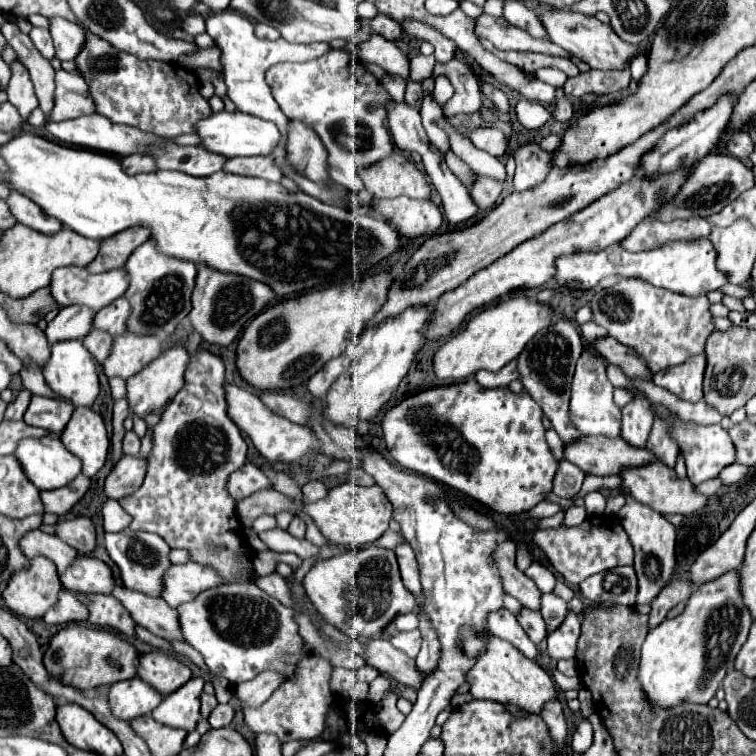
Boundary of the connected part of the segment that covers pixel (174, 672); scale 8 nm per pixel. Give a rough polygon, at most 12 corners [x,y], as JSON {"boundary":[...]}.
{"boundary":[[172,654],[140,656],[138,678],[162,696],[192,672]]}

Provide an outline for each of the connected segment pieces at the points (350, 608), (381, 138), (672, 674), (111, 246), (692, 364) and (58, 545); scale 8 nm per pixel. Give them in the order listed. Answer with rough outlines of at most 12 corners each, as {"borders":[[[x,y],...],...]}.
{"borders":[[[396,554],[318,560],[302,586],[328,624],[378,638],[414,610]],[[346,50],[266,82],[336,168],[392,154],[382,84]],[[736,572],[650,630],[638,682],[652,708],[708,704],[752,616]],[[130,228],[100,240],[90,274],[122,268],[148,240],[148,228]],[[706,354],[654,376],[688,402],[702,400]],[[32,530],[20,540],[32,560],[44,556],[62,574],[78,556],[58,536]]]}

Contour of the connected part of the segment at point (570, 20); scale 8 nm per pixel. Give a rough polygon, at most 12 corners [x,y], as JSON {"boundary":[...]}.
{"boundary":[[552,10],[552,42],[596,70],[624,70],[640,54],[594,16]]}

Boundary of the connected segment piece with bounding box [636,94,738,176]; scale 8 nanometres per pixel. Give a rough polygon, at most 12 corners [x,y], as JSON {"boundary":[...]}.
{"boundary":[[738,94],[666,132],[636,176],[690,168],[714,152]]}

